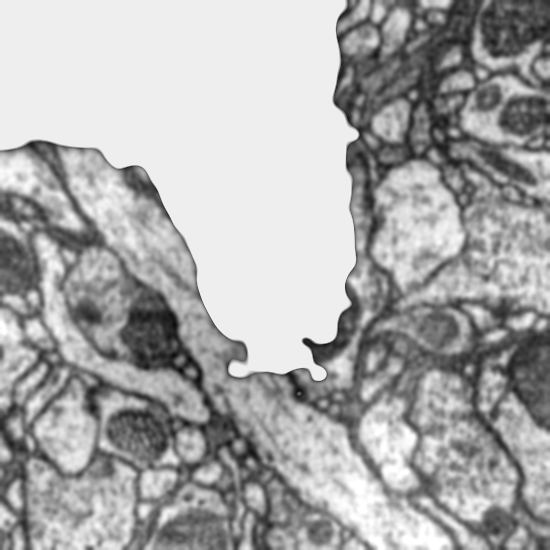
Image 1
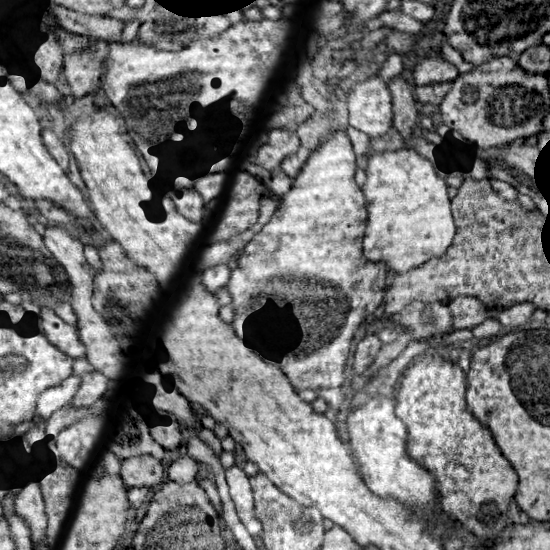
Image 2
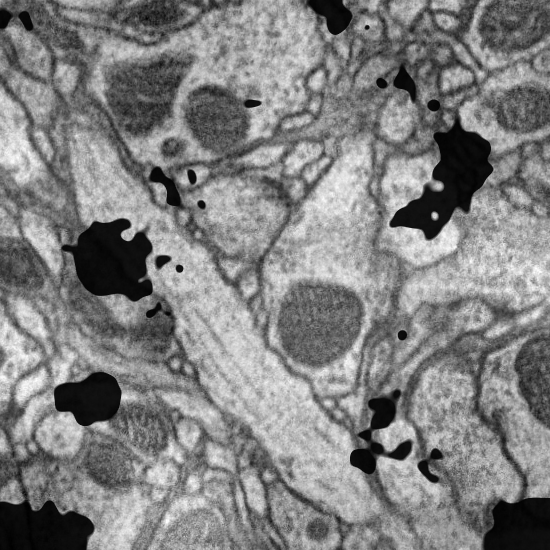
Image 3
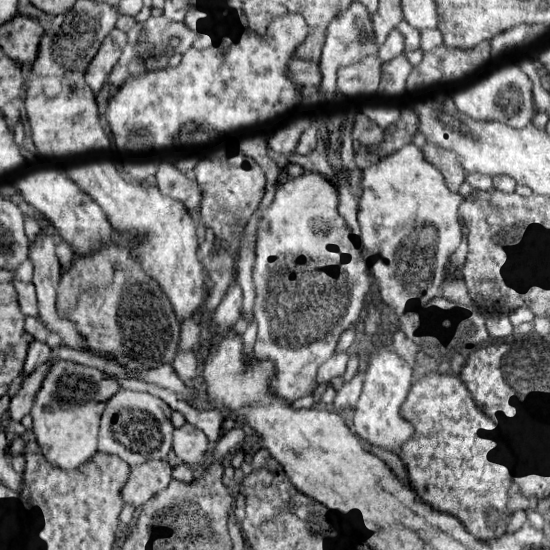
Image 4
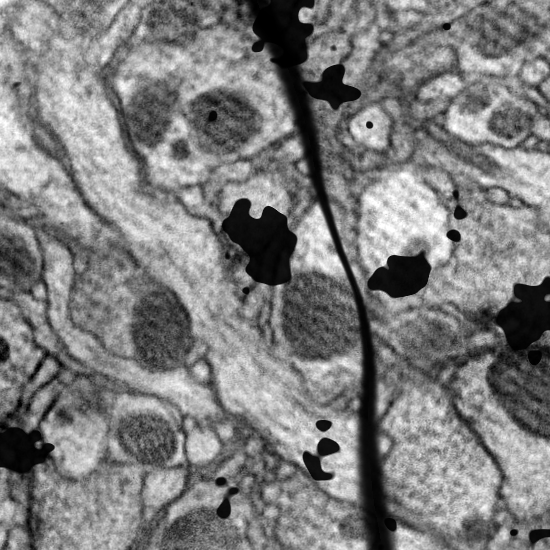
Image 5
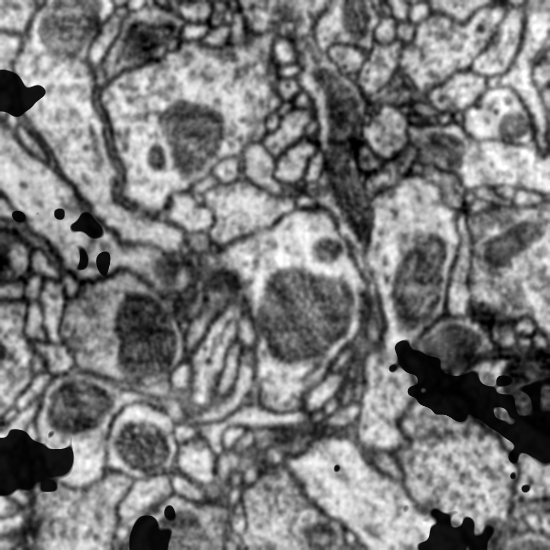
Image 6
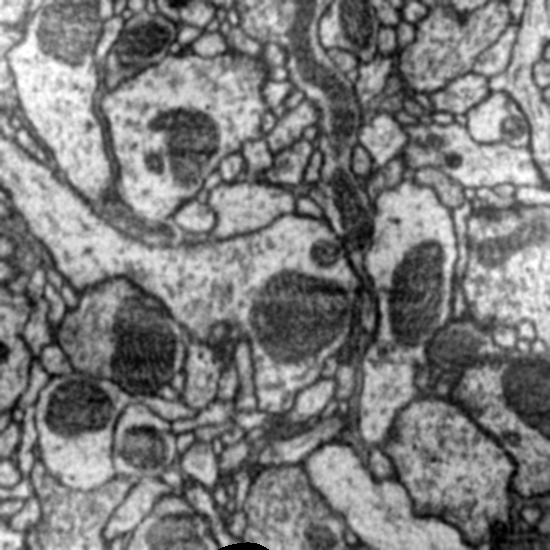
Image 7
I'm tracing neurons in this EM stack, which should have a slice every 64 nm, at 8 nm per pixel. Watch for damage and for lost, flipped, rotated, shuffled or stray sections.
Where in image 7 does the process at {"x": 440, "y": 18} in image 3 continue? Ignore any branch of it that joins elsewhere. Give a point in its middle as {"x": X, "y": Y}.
{"x": 414, "y": 11}

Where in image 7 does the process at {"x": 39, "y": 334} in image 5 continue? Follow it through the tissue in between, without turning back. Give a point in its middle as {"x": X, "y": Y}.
{"x": 55, "y": 361}

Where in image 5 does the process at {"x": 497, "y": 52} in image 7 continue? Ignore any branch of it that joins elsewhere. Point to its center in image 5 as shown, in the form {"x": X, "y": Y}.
{"x": 499, "y": 31}

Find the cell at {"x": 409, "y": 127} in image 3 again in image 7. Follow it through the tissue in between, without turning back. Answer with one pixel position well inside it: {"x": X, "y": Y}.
{"x": 384, "y": 138}

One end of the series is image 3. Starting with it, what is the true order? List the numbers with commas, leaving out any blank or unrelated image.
3, 2, 1, 5, 4, 6, 7

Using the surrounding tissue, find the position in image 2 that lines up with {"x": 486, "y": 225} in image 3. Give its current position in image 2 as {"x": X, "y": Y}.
{"x": 475, "y": 221}

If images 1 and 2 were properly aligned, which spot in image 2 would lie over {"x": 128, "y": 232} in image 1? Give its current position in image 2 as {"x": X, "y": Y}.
{"x": 156, "y": 243}

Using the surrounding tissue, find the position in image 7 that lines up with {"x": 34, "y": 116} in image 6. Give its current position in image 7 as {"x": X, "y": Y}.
{"x": 34, "y": 116}

